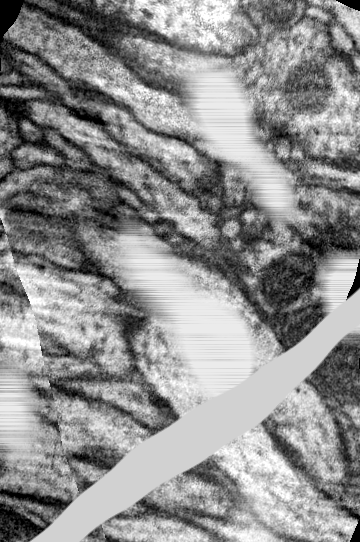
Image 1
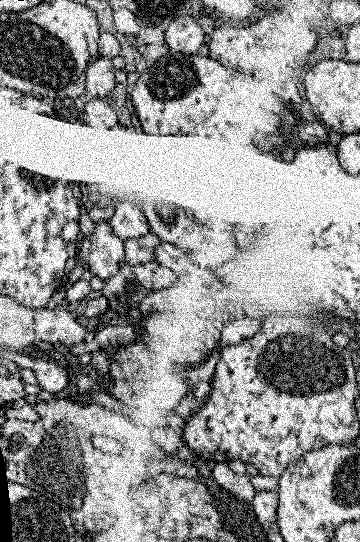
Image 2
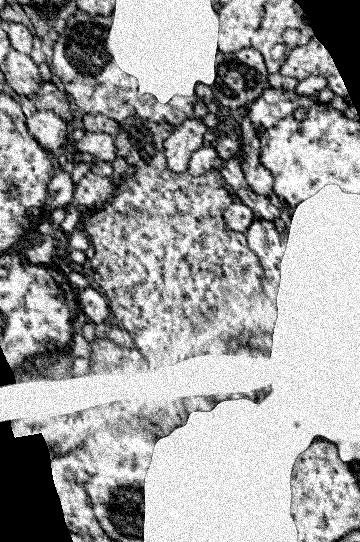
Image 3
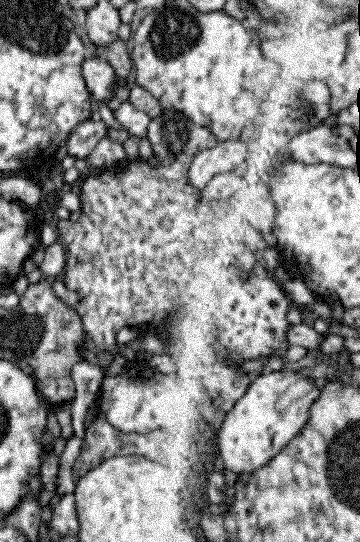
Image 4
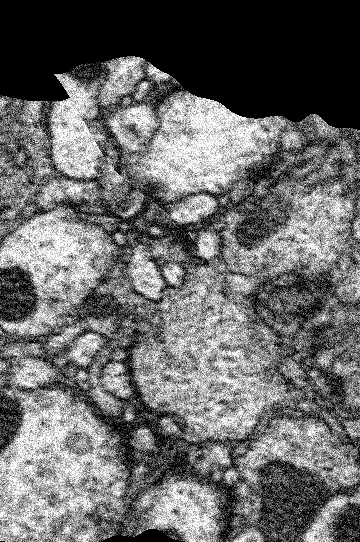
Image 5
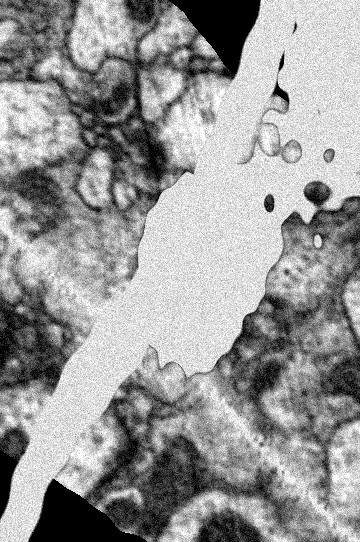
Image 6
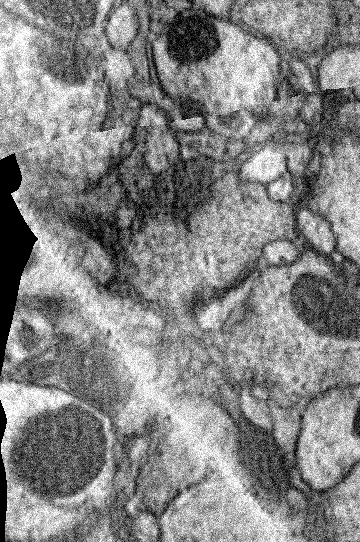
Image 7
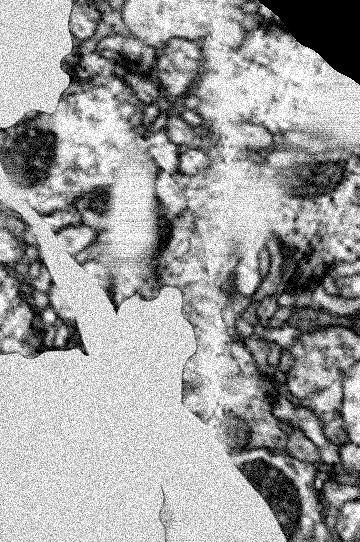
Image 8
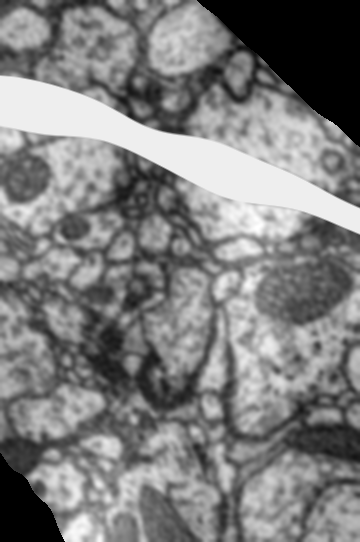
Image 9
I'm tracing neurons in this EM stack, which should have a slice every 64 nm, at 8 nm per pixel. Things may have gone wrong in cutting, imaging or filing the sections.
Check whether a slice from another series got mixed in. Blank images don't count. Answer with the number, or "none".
1

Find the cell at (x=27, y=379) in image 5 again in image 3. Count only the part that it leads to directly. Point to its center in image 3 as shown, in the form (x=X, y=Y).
(x=50, y=130)

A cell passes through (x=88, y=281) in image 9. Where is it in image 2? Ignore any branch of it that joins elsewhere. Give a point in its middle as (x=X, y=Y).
(x=138, y=251)

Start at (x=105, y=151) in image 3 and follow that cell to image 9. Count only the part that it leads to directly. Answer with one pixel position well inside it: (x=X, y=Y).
(x=58, y=264)

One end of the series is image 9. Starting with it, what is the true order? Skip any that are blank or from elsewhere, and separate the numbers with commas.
9, 2, 7, 8, 5, 6, 4, 3

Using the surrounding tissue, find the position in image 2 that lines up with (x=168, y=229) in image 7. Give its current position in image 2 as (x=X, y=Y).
(x=124, y=332)

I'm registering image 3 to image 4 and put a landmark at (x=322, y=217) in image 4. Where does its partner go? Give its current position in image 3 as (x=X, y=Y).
(x=313, y=161)

